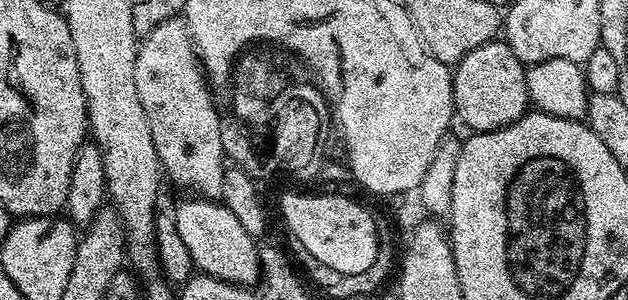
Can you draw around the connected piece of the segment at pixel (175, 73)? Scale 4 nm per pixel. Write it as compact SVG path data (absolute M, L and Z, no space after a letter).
M181 18L164 21L152 29L138 44L136 57L136 93L140 93L140 101L146 110L148 125L152 129L152 145L156 145L158 161L167 180L170 179L186 193L198 197L217 200L222 193L224 173L228 160L222 153L220 145L220 125L222 119L214 106L216 100L211 92L202 60L198 58L194 40Z

